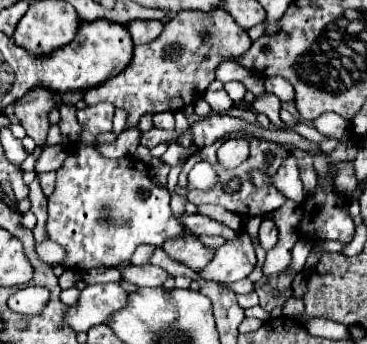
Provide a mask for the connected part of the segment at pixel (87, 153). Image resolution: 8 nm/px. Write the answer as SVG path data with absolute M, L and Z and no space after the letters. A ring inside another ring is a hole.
M108 102L78 111L78 119L94 117L94 121L90 119L90 123L80 123L84 129L80 143L70 149L64 165L56 171L56 189L48 197L46 235L48 235L48 239L62 245L62 249L66 251L66 259L62 261L62 267L66 267L66 269L86 271L86 269L102 267L102 265L116 267L118 263L128 261L138 245L162 247L166 239L174 239L184 233L184 227L176 221L176 217L170 211L170 193L154 185L154 181L148 175L148 167L142 161L138 161L138 159L106 159L96 151L94 137L98 135L98 131L101 134L112 130L114 111L115 107ZM104 207L108 207L108 211L114 219L112 223L102 223L98 219L98 215L104 211Z

